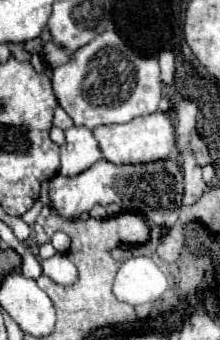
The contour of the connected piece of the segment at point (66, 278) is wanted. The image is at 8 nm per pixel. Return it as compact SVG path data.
M56 254L48 260L42 260L42 272L48 276L52 282L58 282L62 286L70 286L78 280L78 270L76 266L68 260L66 254Z

